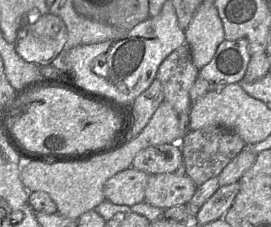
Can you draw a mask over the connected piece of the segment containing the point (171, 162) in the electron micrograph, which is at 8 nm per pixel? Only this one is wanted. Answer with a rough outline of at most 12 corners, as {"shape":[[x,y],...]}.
{"shape":[[178,143],[140,151],[132,168],[154,175],[174,173],[183,163]]}

